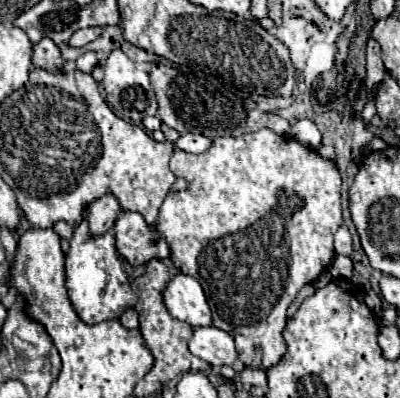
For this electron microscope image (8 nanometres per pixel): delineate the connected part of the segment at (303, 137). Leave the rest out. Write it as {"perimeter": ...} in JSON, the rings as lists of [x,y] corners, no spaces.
{"perimeter":[[[310,119],[296,121],[296,123],[292,125],[292,129],[290,129],[290,135],[292,135],[298,143],[302,143],[302,145],[306,145],[306,147],[312,147],[312,149],[318,149],[318,147],[322,145],[322,135],[320,135],[318,127],[316,127]]]}

